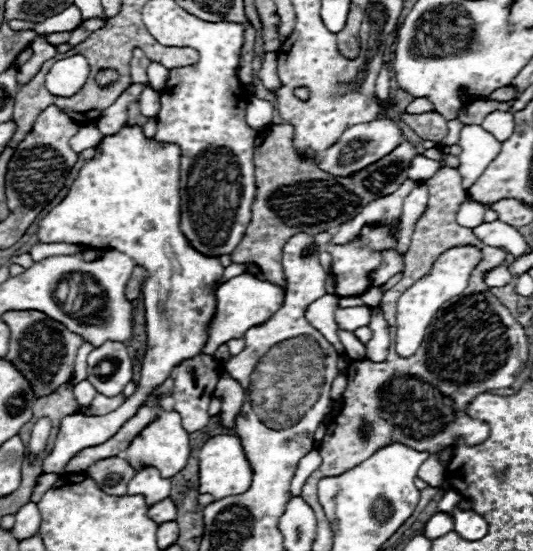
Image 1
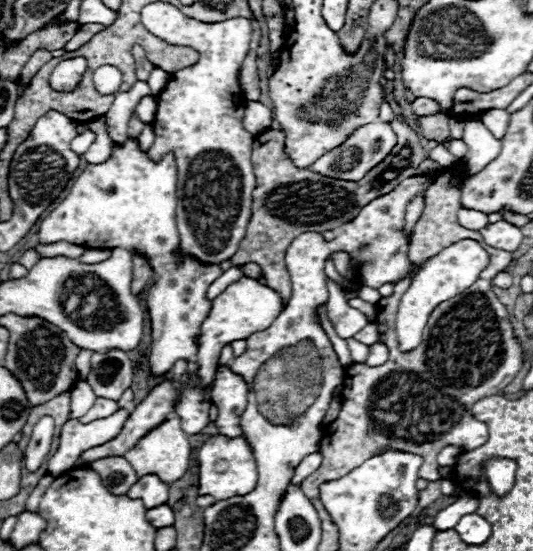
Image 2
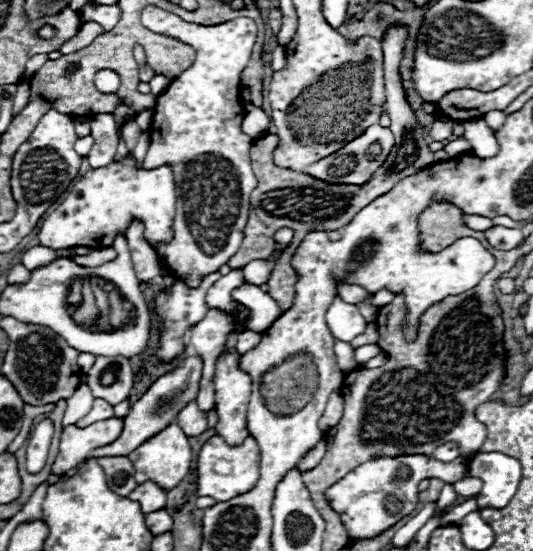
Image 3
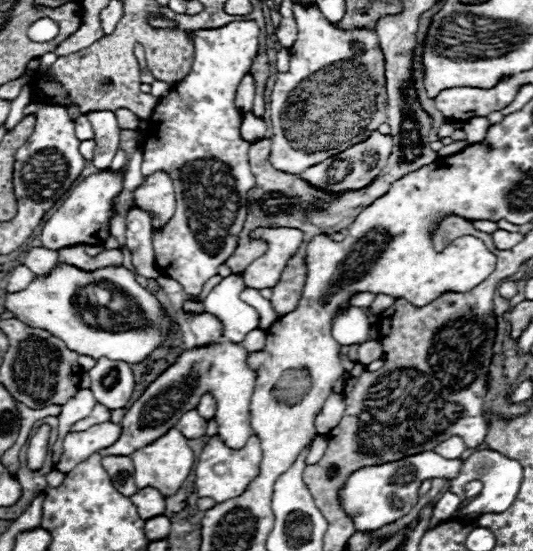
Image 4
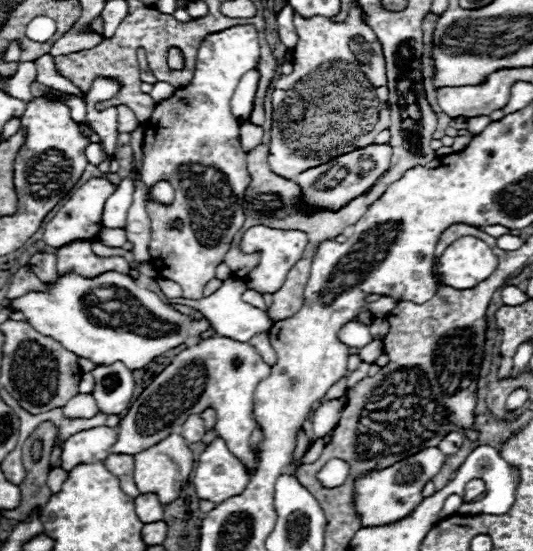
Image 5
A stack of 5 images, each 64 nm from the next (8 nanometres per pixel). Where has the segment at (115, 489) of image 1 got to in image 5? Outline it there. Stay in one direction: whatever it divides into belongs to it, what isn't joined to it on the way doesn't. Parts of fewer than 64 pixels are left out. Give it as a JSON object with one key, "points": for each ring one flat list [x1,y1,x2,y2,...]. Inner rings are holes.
{"points":[[112,454,104,460,104,464,114,476,118,476,120,486,128,496,136,498,140,494,136,484,134,484,134,478,132,478,132,474,134,474,134,456,130,456,130,454]]}

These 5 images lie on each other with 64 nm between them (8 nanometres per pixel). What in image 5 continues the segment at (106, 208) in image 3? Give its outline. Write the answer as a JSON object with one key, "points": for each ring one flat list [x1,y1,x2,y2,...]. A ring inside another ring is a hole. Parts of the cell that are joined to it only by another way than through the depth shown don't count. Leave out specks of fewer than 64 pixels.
{"points":[[92,178,84,186,72,192,72,198,58,210,58,214,46,224,44,228,44,242,52,248,66,246,74,240,94,240,102,228,102,208,106,198,116,190,114,184,110,184,106,178],[158,182,152,186,152,196,154,196,154,200,158,200,162,204,172,204,174,188,168,182]]}

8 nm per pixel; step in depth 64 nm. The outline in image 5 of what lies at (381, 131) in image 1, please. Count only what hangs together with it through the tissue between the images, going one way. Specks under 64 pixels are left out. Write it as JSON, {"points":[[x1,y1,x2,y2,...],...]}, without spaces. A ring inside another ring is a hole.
{"points":[[372,144,366,148,358,148,354,152,348,152,344,156,338,156,338,158,330,160,328,164,322,164,318,168,308,168,306,172,298,174,294,178,294,182,302,190,304,212,308,212,308,214,312,214,316,210,336,212,350,200,354,200,356,196,362,196,386,172,386,168,390,166,390,154,392,154,390,146]]}

